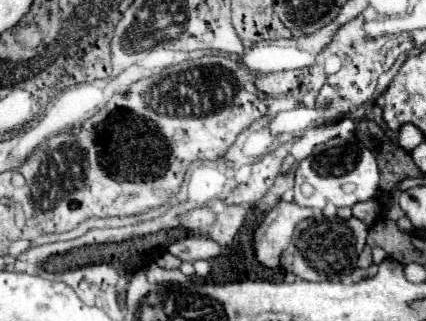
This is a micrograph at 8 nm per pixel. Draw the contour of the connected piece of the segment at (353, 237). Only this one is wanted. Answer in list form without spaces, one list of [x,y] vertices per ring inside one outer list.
[[[318,217],[300,221],[288,249],[282,253],[282,267],[306,281],[350,281],[356,259],[366,245],[368,225],[356,217]]]

